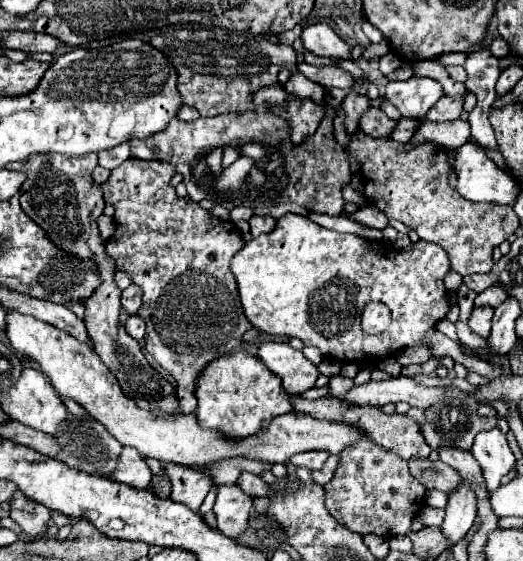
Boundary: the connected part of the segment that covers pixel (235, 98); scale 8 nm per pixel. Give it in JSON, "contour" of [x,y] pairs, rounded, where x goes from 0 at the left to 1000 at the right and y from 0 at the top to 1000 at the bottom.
{"contour":[[[346,50],[293,64],[285,78],[315,93],[338,121],[346,175],[358,189],[377,193],[384,207],[480,196],[480,168],[507,150],[526,150],[533,121],[549,111],[564,111],[564,89],[556,82],[530,82],[507,64],[472,64],[426,50]]]}

